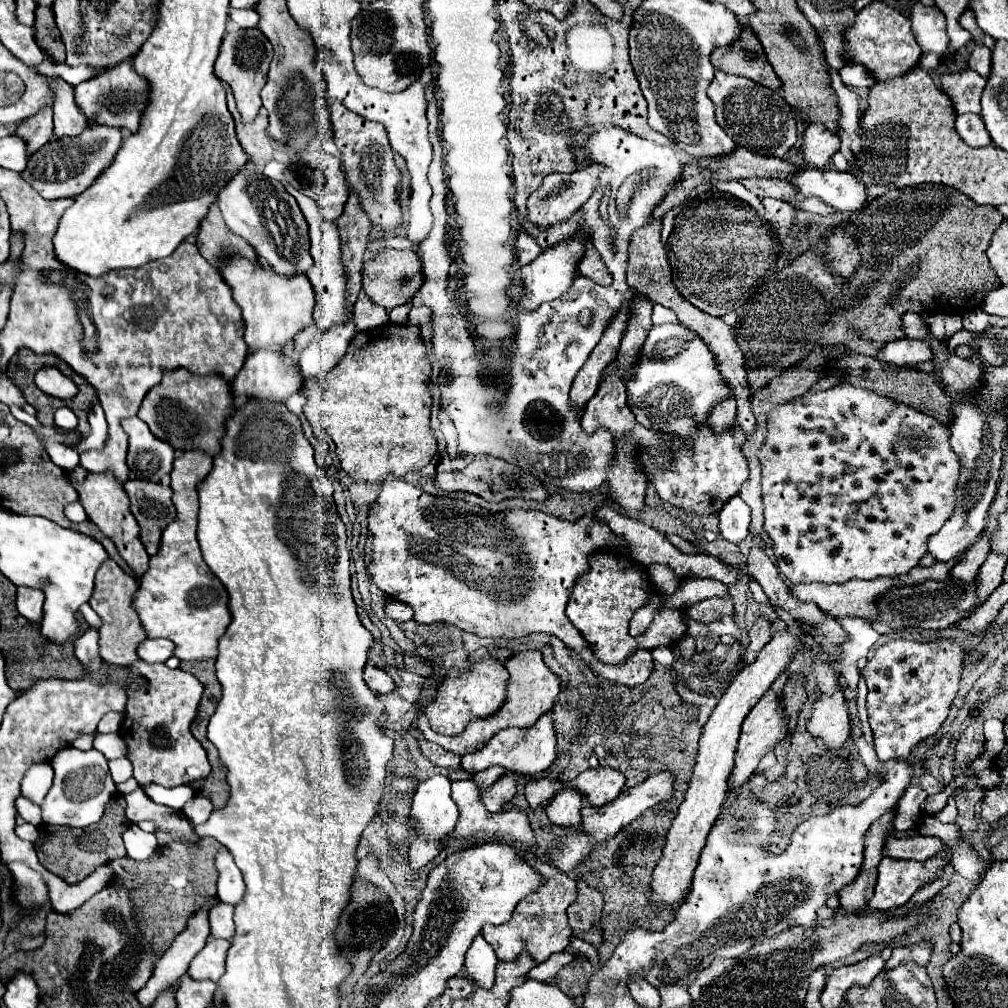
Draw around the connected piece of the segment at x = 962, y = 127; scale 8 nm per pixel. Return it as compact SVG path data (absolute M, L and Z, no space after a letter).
M970 113L958 115L956 117L956 131L962 137L962 141L970 147L986 147L992 143L980 115L970 115Z

